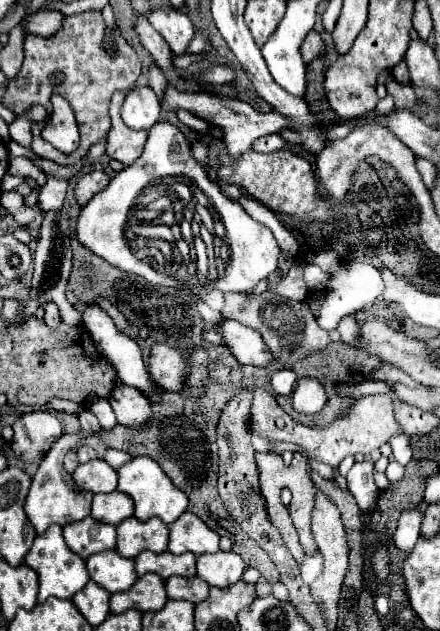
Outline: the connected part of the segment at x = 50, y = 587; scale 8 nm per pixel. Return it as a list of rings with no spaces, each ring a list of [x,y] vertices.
[[[51,524],[49,530],[41,536],[35,538],[31,550],[27,552],[23,564],[33,568],[39,576],[39,594],[37,600],[43,604],[49,596],[57,596],[57,598],[65,598],[69,600],[75,592],[79,592],[87,582],[89,582],[89,574],[85,572],[85,560],[77,558],[77,554],[73,554],[61,534],[61,526],[59,524]]]

